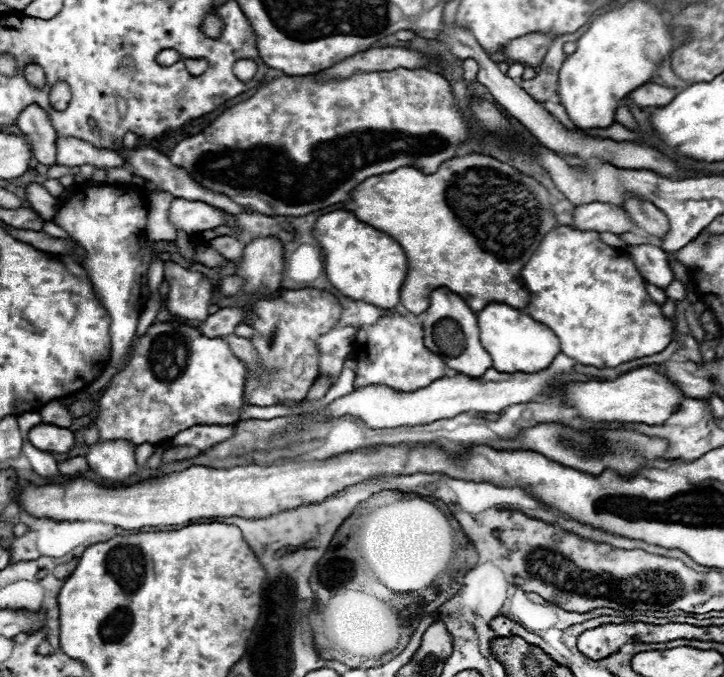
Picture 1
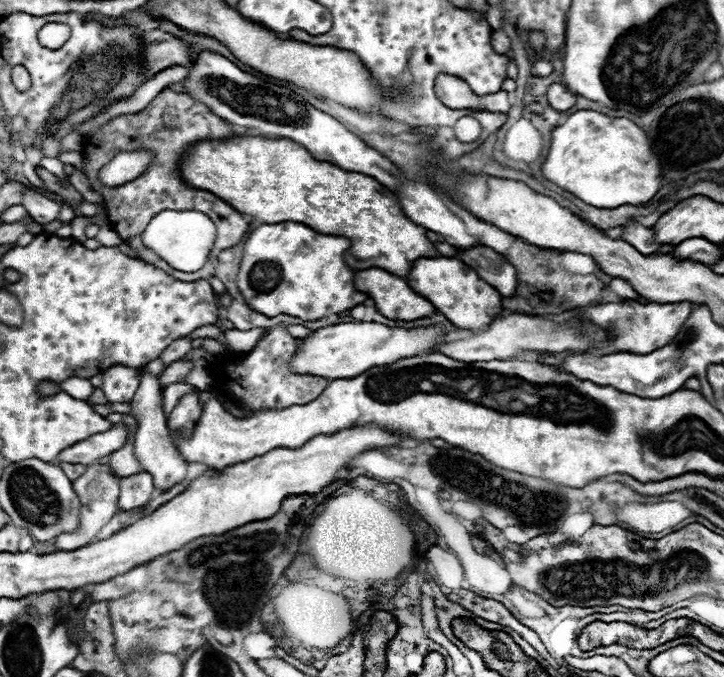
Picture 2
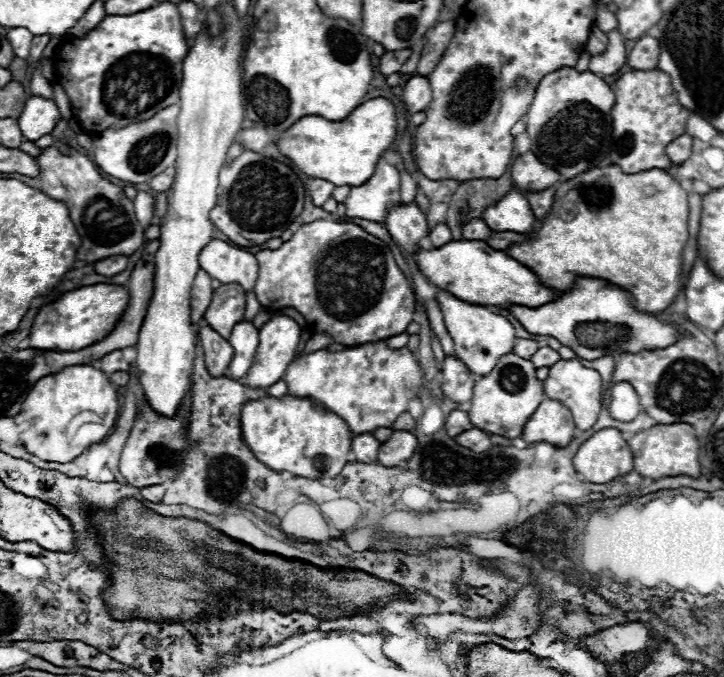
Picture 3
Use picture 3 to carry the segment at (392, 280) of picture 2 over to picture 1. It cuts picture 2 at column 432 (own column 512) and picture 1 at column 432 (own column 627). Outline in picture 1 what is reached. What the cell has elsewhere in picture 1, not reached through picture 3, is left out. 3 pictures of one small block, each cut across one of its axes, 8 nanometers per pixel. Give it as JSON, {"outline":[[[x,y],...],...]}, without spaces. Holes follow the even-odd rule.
{"outline":[[[436,288],[430,294],[430,306],[424,312],[422,330],[424,330],[426,348],[432,350],[434,354],[438,354],[456,372],[478,378],[492,366],[490,354],[482,348],[480,338],[478,338],[480,330],[478,330],[476,314],[468,308],[468,304],[458,294],[450,292],[448,288]],[[460,340],[462,340],[462,344],[460,344]]]}

